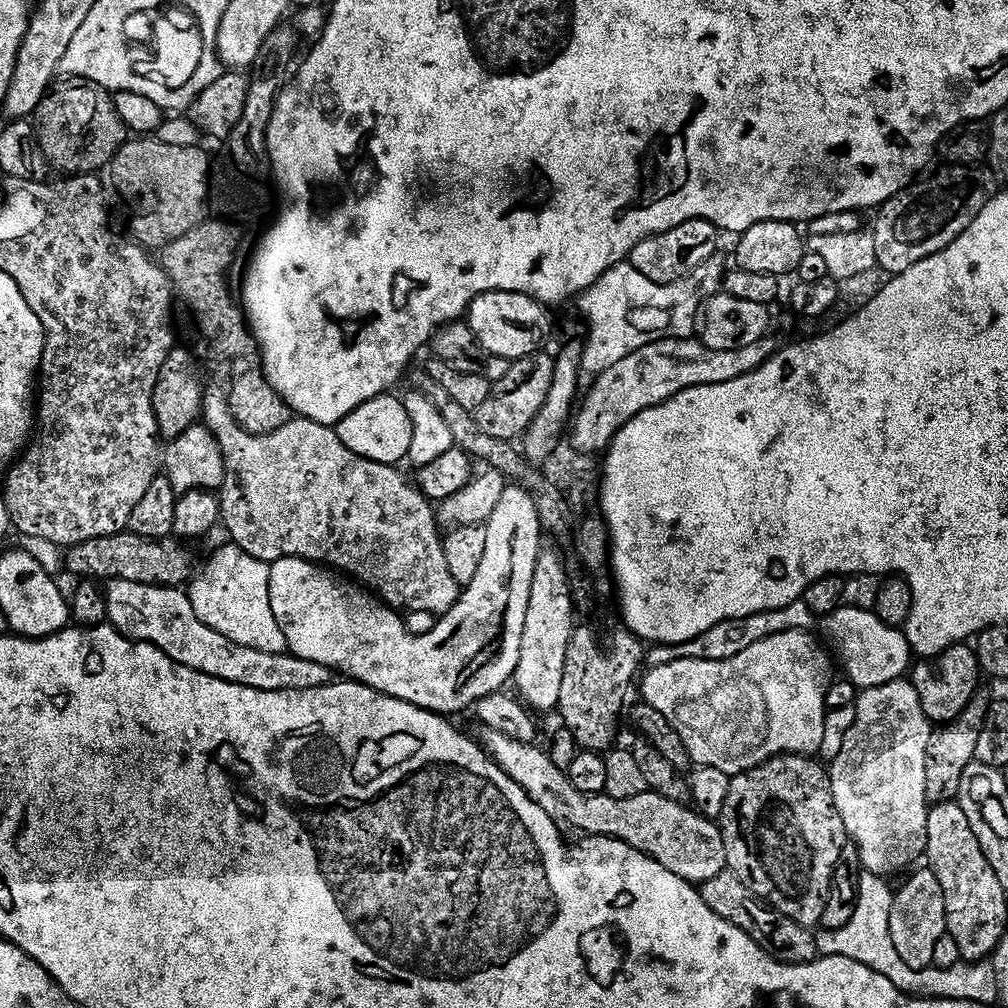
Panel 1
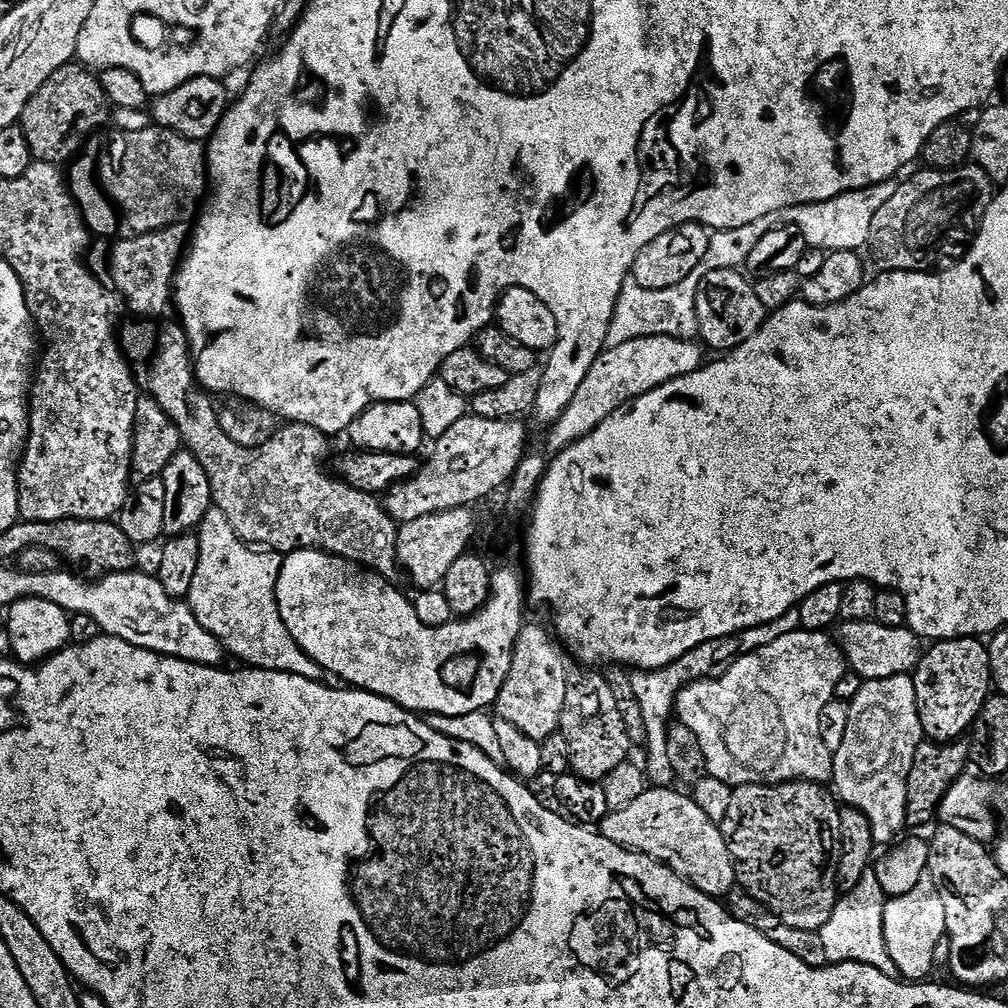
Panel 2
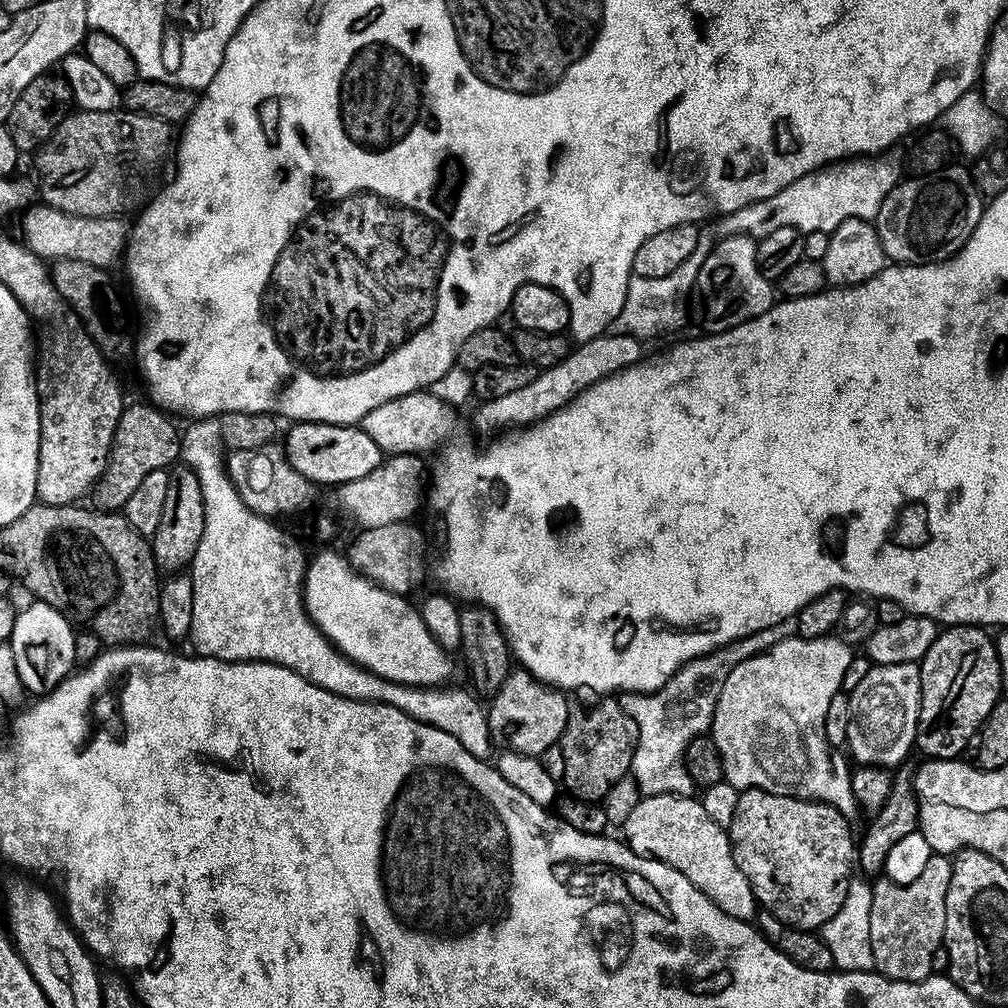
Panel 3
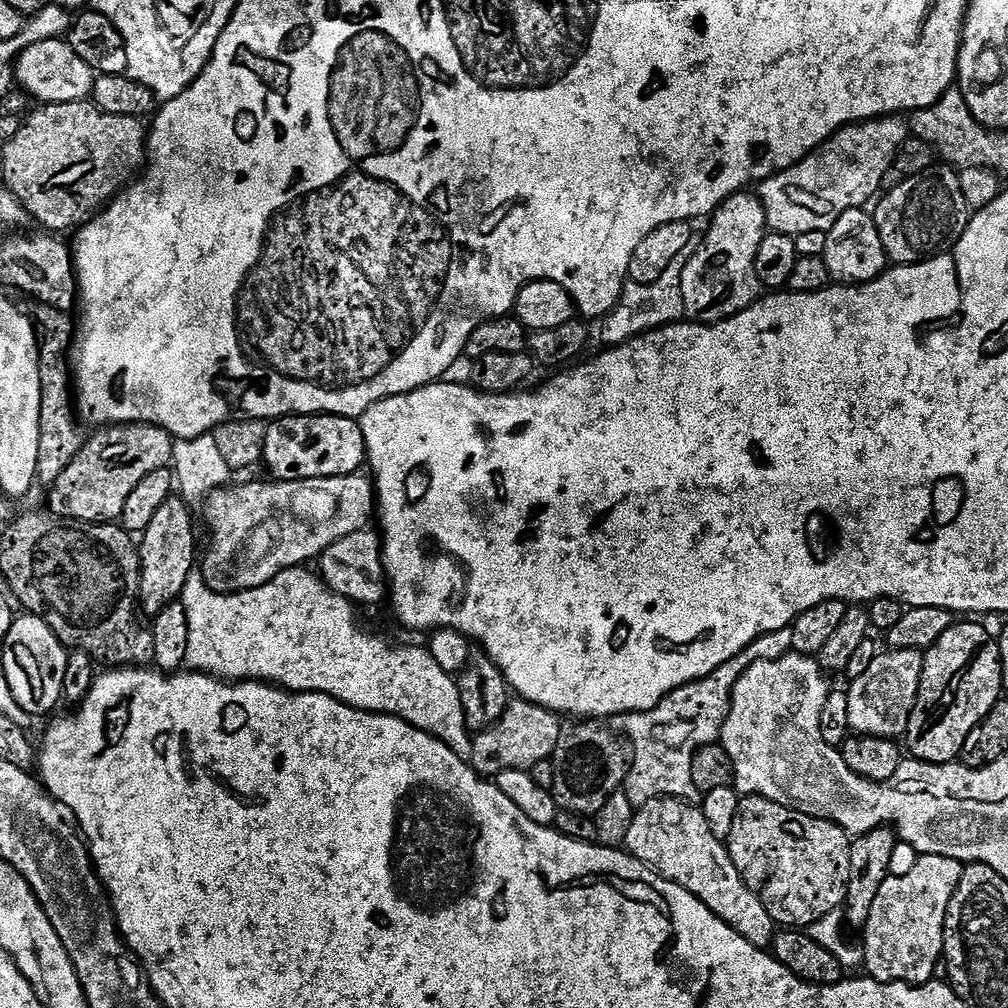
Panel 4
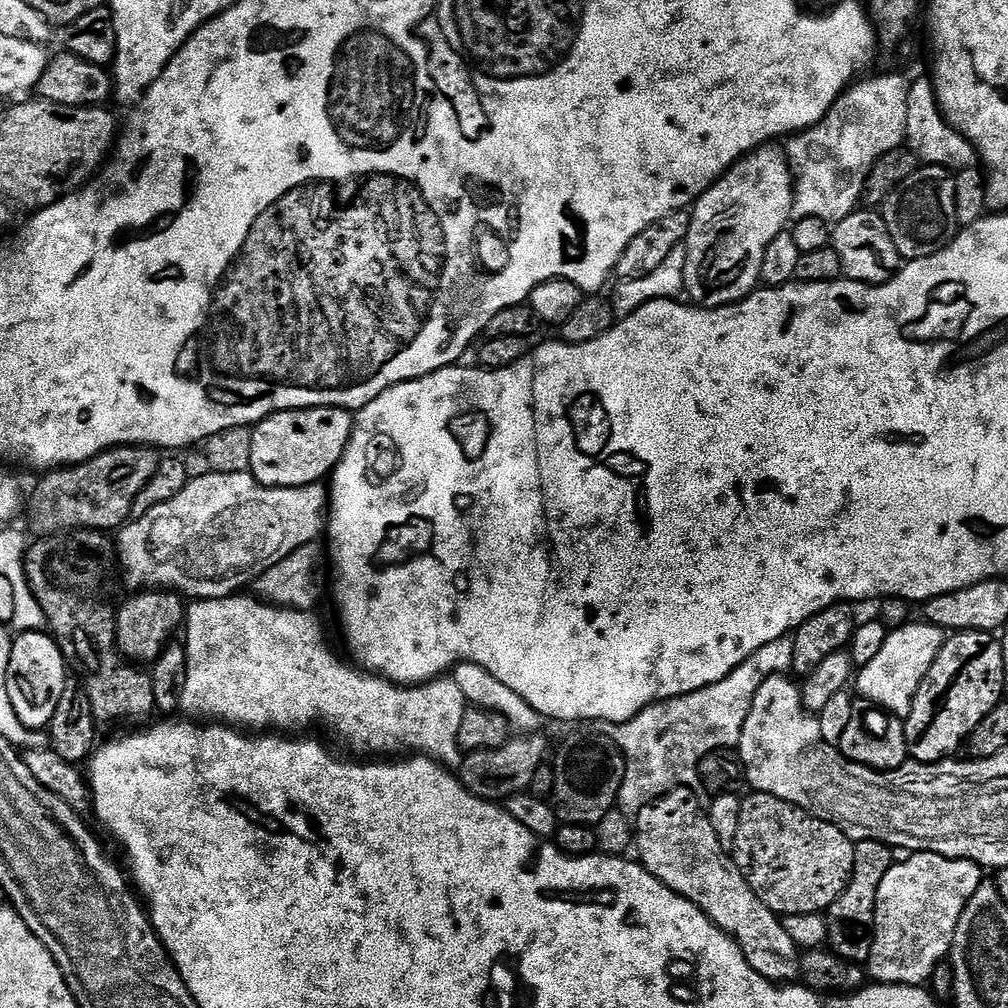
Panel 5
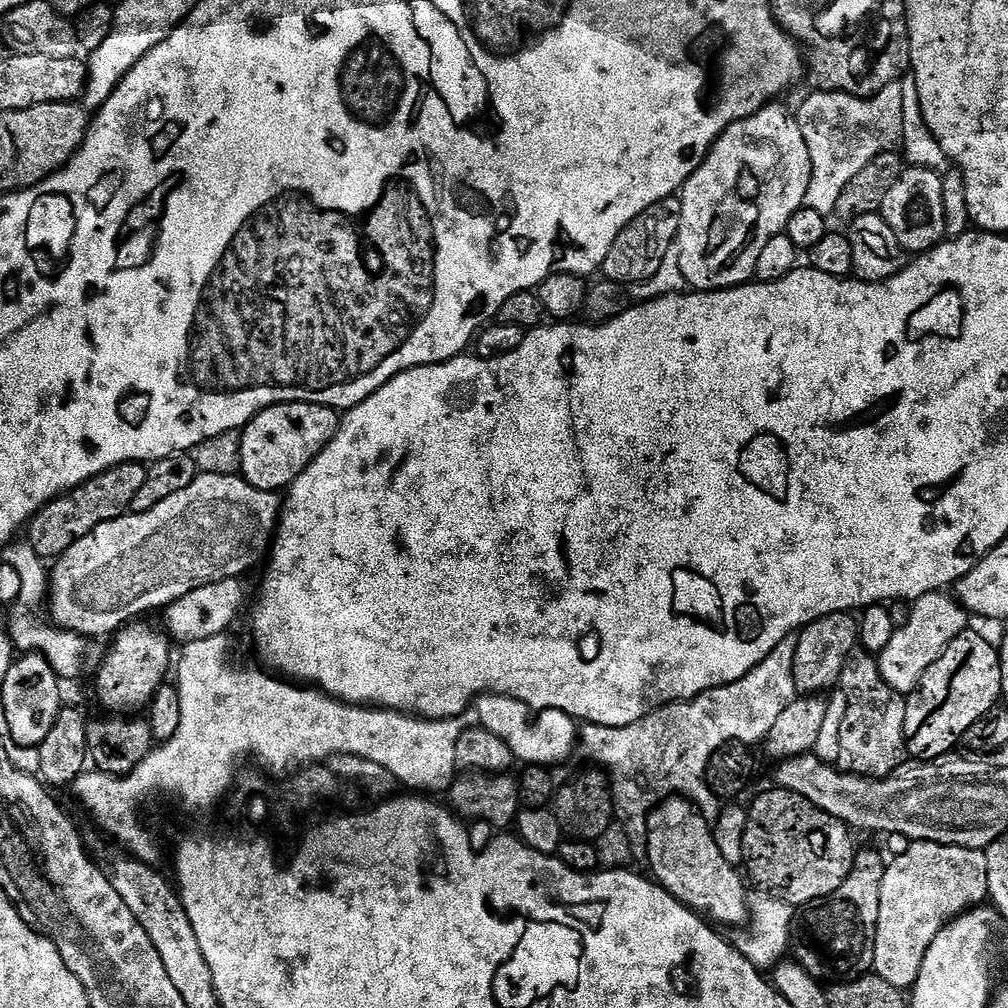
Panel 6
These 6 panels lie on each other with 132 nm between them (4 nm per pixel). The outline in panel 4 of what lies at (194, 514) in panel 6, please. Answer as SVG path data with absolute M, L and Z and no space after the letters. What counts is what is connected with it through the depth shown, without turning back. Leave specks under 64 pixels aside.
M367 475L276 480L271 483L240 484L237 488L228 486L213 492L203 505L204 520L208 523L208 549L205 552L203 549L198 571L210 590L245 592L262 586L288 568L307 565L307 560L315 561L331 544L338 542L338 538L346 538L346 534L354 534L373 523L376 493L373 481Z

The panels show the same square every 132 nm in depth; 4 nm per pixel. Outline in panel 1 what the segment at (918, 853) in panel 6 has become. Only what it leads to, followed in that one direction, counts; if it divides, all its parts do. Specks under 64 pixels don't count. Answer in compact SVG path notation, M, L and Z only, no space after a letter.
M930 870L915 872L907 877L909 880L905 882L904 889L895 893L893 909L890 910L890 935L902 961L914 971L920 972L937 963L936 951L940 948L940 939L945 939L948 919L946 898L938 878Z

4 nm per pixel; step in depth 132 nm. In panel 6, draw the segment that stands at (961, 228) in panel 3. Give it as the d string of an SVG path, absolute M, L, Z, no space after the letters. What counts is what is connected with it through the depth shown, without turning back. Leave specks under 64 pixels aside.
M905 167L904 173L890 186L886 198L882 198L879 211L894 230L905 253L923 254L945 239L946 214L942 208L942 176L925 168Z

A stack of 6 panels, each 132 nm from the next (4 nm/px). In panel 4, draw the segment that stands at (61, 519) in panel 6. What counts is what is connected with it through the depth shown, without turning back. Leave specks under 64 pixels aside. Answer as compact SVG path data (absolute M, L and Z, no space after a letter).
M113 424L99 429L97 436L89 435L80 450L80 455L72 460L70 466L47 489L47 511L62 520L81 524L111 524L119 521L122 510L126 507L130 493L154 470L162 470L172 463L172 445L174 437L156 424Z

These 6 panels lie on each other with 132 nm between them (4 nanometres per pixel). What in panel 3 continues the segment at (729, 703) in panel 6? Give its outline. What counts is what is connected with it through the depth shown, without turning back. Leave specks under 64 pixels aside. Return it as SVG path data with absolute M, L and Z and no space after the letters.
M795 619L770 626L770 630L756 632L741 640L735 640L726 648L691 660L685 668L675 672L657 692L647 694L624 694L619 697L624 712L638 726L640 741L634 754L631 775L635 777L641 793L649 796L686 796L691 797L694 785L690 774L684 768L684 755L698 737L709 731L710 721L714 718L722 686L726 678L742 662L768 652L783 640L793 639L797 635Z

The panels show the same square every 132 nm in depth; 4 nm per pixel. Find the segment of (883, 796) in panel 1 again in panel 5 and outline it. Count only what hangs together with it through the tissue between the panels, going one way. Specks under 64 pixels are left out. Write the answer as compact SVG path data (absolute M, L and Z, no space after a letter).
M909 622L889 631L882 643L882 650L855 673L854 688L856 684L857 690L868 699L865 701L869 705L884 708L901 718L907 717L911 712L915 692L922 686L927 671L934 666L934 660L938 658L945 639L945 629L923 622Z

